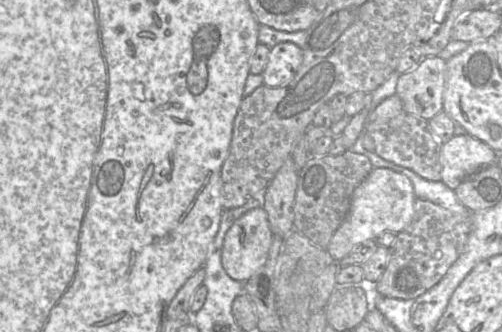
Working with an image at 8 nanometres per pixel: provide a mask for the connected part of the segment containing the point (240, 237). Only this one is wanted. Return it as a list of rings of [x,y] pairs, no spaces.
[[[254,208],[236,219],[228,229],[223,243],[221,263],[225,272],[242,283],[251,278],[267,261],[273,240],[267,214],[263,208]]]

